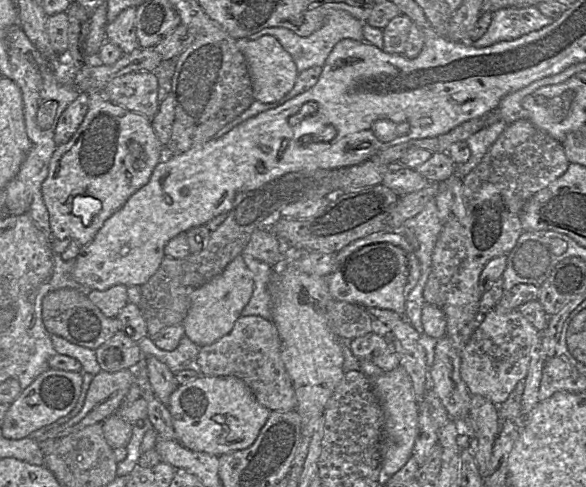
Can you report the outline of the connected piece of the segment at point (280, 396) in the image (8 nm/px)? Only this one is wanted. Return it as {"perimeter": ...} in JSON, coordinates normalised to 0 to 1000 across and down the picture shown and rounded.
{"perimeter":[[[410,649],[389,686],[341,717],[336,745],[348,772],[401,772],[413,778],[440,825],[462,844],[505,838],[500,786],[480,737],[480,696],[462,653]]]}

